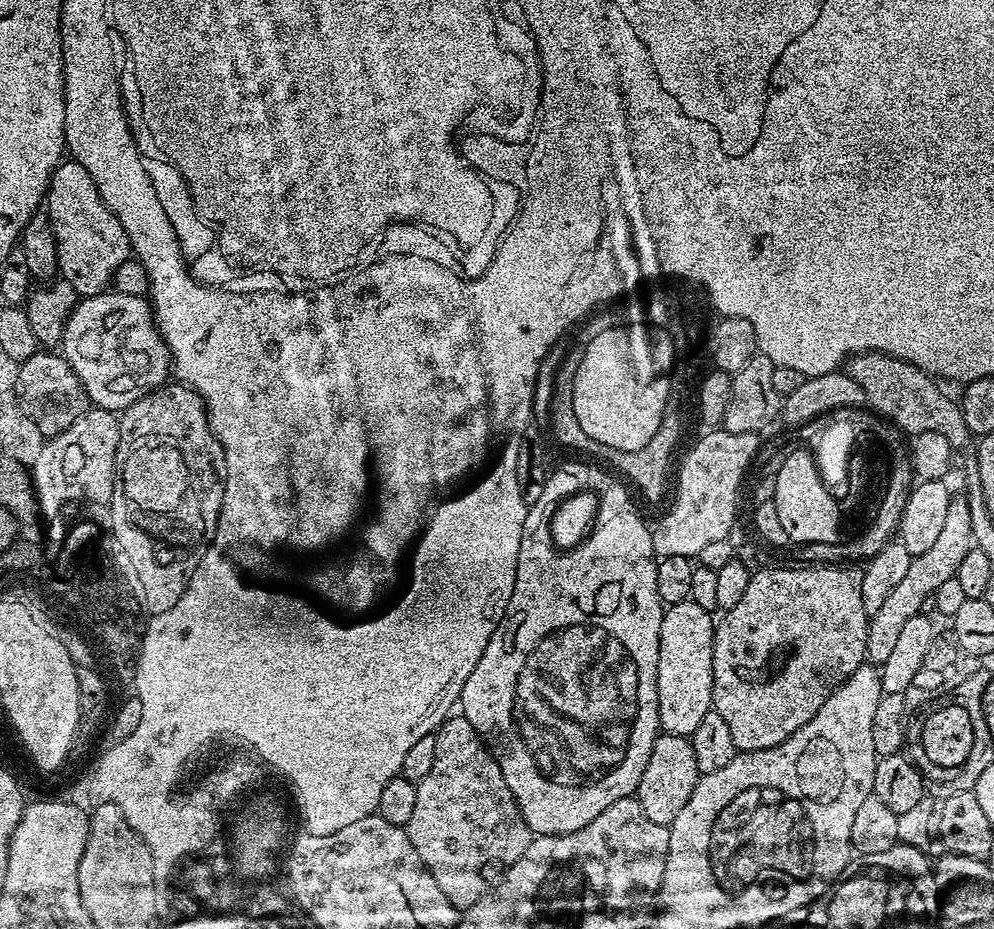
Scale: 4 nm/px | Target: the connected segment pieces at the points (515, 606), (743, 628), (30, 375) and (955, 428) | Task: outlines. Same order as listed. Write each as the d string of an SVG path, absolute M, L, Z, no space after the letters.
M568 466L558 469L557 472L549 471L544 478L542 494L538 494L538 502L528 505L526 522L522 522L522 546L518 546L514 594L510 594L506 614L500 619L482 658L478 658L478 666L474 666L474 674L466 678L466 686L462 686L458 701L459 711L488 745L492 757L502 770L502 778L506 778L506 786L510 786L514 794L526 826L530 826L536 836L561 836L574 830L582 830L582 826L590 826L590 822L594 822L594 818L598 818L598 814L602 814L606 806L632 796L642 778L642 770L646 770L646 762L650 762L650 750L660 732L656 675L662 618L666 606L658 594L658 557L652 545L652 528L646 526L643 519L632 520L632 516L620 516L620 520L612 520L612 524L600 528L600 532L592 536L592 544L584 544L584 548L580 548L576 556L556 556L556 552L548 548L548 539L551 537L550 522L555 512L554 506L576 493L570 482L571 473L572 469Z
M796 566L800 568L764 568L761 572L758 570L752 572L750 578L750 586L746 586L746 594L742 594L742 599L738 602L738 606L727 609L723 613L724 616L719 617L718 623L715 625L716 633L714 634L714 642L712 643L712 707L718 714L722 714L722 719L726 721L726 726L730 726L730 734L734 738L734 746L737 753L741 752L757 752L758 750L766 750L778 746L782 742L786 742L786 738L793 736L802 726L806 726L806 722L810 722L810 718L814 718L814 714L818 714L818 710L822 710L822 702L826 702L826 698L830 698L830 694L839 684L844 684L846 678L850 678L850 674L854 674L854 670L858 670L861 664L865 663L868 651L866 650L866 638L868 637L868 621L870 617L866 614L866 606L862 606L862 574L863 567L860 566Z
M41 350L30 358L19 361L19 365L16 397L20 399L20 409L35 417L36 423L39 424L38 430L44 437L51 438L62 434L88 411L90 401L86 390L78 374L74 374L70 362L64 359L63 355L52 350Z
M869 350L850 356L846 371L858 386L862 386L867 407L897 426L901 433L908 436L939 433L950 442L953 451L969 453L973 449L974 438L966 426L959 403L953 397L951 399L933 377L912 363L888 353Z

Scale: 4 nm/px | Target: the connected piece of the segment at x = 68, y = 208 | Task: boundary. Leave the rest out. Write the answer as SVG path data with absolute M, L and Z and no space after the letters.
M71 158L57 166L48 187L46 215L58 246L59 275L74 286L77 297L109 291L116 271L130 258L130 245L122 222L101 200L86 166Z

